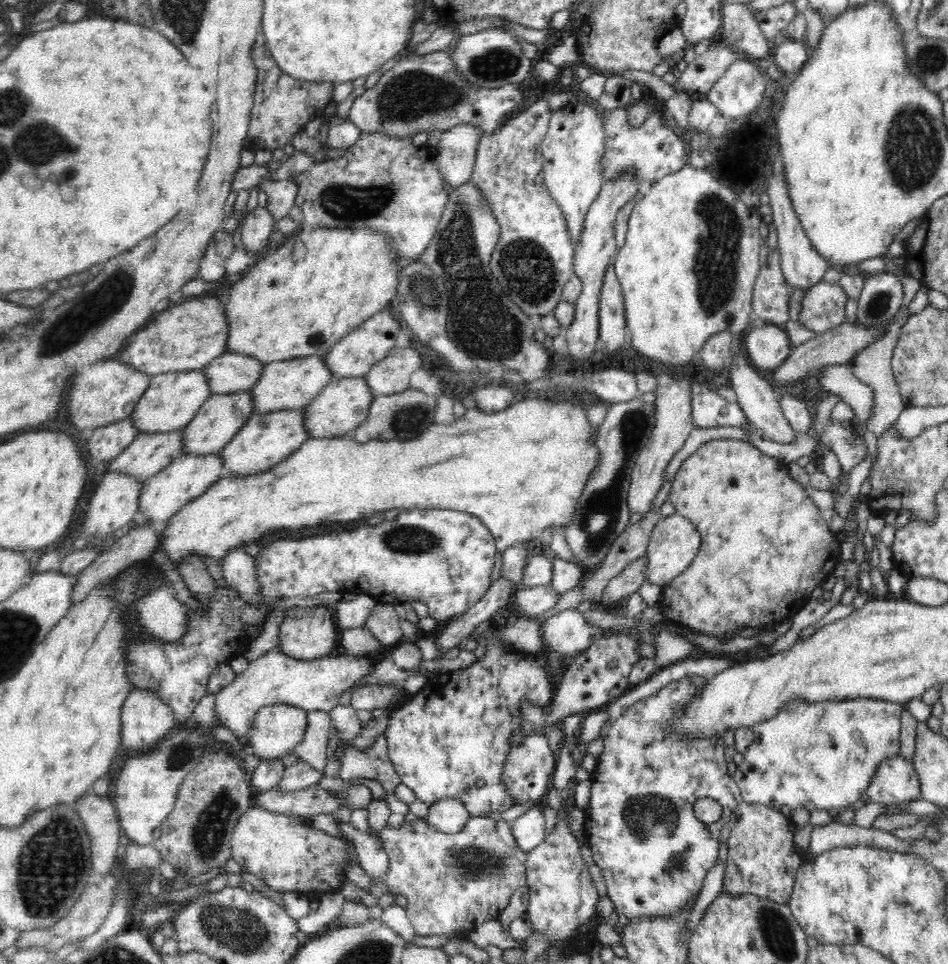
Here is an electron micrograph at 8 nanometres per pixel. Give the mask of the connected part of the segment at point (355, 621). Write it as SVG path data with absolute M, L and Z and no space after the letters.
M358 592L356 598L352 600L343 599L338 601L334 609L334 619L339 631L364 627L377 603L364 592Z

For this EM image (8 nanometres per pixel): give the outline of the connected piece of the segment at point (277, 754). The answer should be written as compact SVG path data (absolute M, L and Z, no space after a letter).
M288 704L262 707L249 731L248 747L260 760L280 759L302 742L306 728L307 714L302 708Z

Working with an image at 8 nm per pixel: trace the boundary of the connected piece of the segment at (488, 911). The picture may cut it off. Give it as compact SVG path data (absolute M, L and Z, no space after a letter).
M493 815L486 817L470 816L466 821L466 824L464 824L463 829L457 833L443 833L437 831L434 827L429 825L425 819L420 818L413 821L405 821L397 828L387 827L386 829L380 830L380 832L370 831L370 833L376 833L376 835L380 837L382 847L384 847L384 851L387 853L390 860L390 869L386 872L386 878L384 878L384 883L382 885L393 893L401 894L406 897L408 904L405 911L407 912L410 923L412 923L412 927L414 927L416 934L432 936L435 934L467 934L474 930L477 927L477 924L482 924L490 919L498 920L499 914L508 906L510 896L516 892L516 888L520 888L520 886L527 884L525 875L527 854L518 848L516 839L511 835L511 830L512 827L510 822Z

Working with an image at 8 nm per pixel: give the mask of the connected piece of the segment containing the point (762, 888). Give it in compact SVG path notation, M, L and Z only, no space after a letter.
M743 801L734 809L729 829L728 860L721 892L731 896L753 894L776 904L788 904L794 890L795 873L802 865L796 853L796 827L791 819L779 809Z

